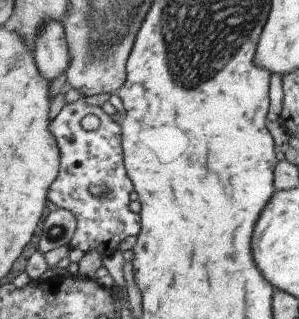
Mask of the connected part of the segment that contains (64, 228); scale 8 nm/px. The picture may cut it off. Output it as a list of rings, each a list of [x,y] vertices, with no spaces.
[[[58,208],[46,215],[40,227],[37,251],[41,254],[60,246],[68,245],[75,230],[75,219],[71,212]]]

